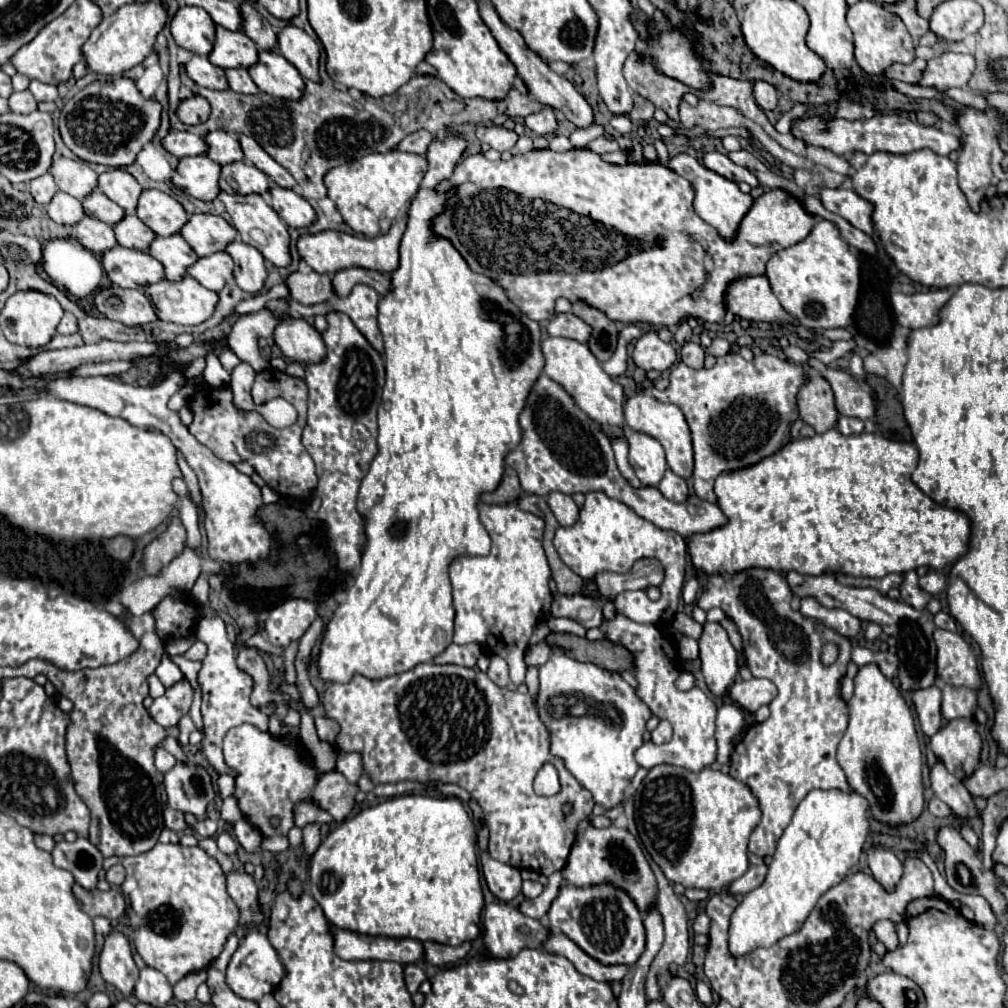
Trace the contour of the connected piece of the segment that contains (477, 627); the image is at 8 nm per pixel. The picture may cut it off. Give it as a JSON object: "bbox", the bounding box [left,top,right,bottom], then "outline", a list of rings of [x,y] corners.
{"bbox":[451,504,553,684],"outline":[[[479,504],[479,514],[485,530],[491,536],[493,548],[485,558],[457,558],[451,564],[451,584],[453,584],[453,602],[455,602],[455,644],[471,644],[477,642],[487,648],[487,654],[497,654],[509,664],[509,674],[513,684],[525,682],[525,652],[529,646],[529,638],[538,622],[547,621],[551,617],[553,595],[549,589],[551,570],[543,552],[543,520],[519,510],[517,504],[501,504],[489,506]]]}

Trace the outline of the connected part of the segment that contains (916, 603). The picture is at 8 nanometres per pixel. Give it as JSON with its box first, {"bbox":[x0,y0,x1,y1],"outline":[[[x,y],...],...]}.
{"bbox":[901,570,931,610],"outline":[[[911,570],[905,574],[905,580],[901,584],[901,598],[905,604],[913,606],[915,610],[923,610],[927,606],[927,602],[931,600],[931,594],[925,594],[919,586],[917,586],[917,572]]]}

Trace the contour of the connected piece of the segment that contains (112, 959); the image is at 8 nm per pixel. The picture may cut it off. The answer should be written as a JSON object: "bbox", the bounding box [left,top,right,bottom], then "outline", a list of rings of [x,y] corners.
{"bbox":[99,932,137,994],"outline":[[[111,932],[103,944],[99,956],[99,968],[105,982],[113,984],[123,994],[133,994],[133,982],[137,982],[137,966],[131,956],[131,946],[125,934]]]}

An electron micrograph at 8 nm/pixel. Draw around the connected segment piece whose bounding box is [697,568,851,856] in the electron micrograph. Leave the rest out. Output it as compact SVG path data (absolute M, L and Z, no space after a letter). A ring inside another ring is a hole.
M747 568L747 570L735 572L731 578L723 576L719 572L713 574L709 578L707 590L699 598L697 606L703 608L705 612L707 612L707 608L713 608L713 606L719 606L725 610L725 614L737 624L737 628L743 636L745 658L747 658L747 666L749 666L751 674L755 678L769 678L779 690L777 698L769 704L771 716L765 722L749 728L745 732L745 736L741 738L741 742L735 746L735 750L731 754L731 770L729 770L729 776L745 782L753 790L753 794L759 798L763 816L761 816L759 826L751 834L749 852L759 854L759 856L767 856L767 854L775 852L777 840L781 838L783 830L789 826L795 808L811 790L837 788L837 790L849 792L847 778L835 760L835 750L837 750L837 744L843 738L841 734L845 734L847 722L849 722L847 704L839 696L839 682L845 676L847 664L851 660L851 640L847 636L837 634L833 628L827 628L825 624L821 624L815 618L805 618L801 612L793 612L789 584L785 582L785 578L779 572L769 570L769 568ZM825 642L839 644L839 656L837 656L835 664L831 664L831 666L821 664L821 646Z

